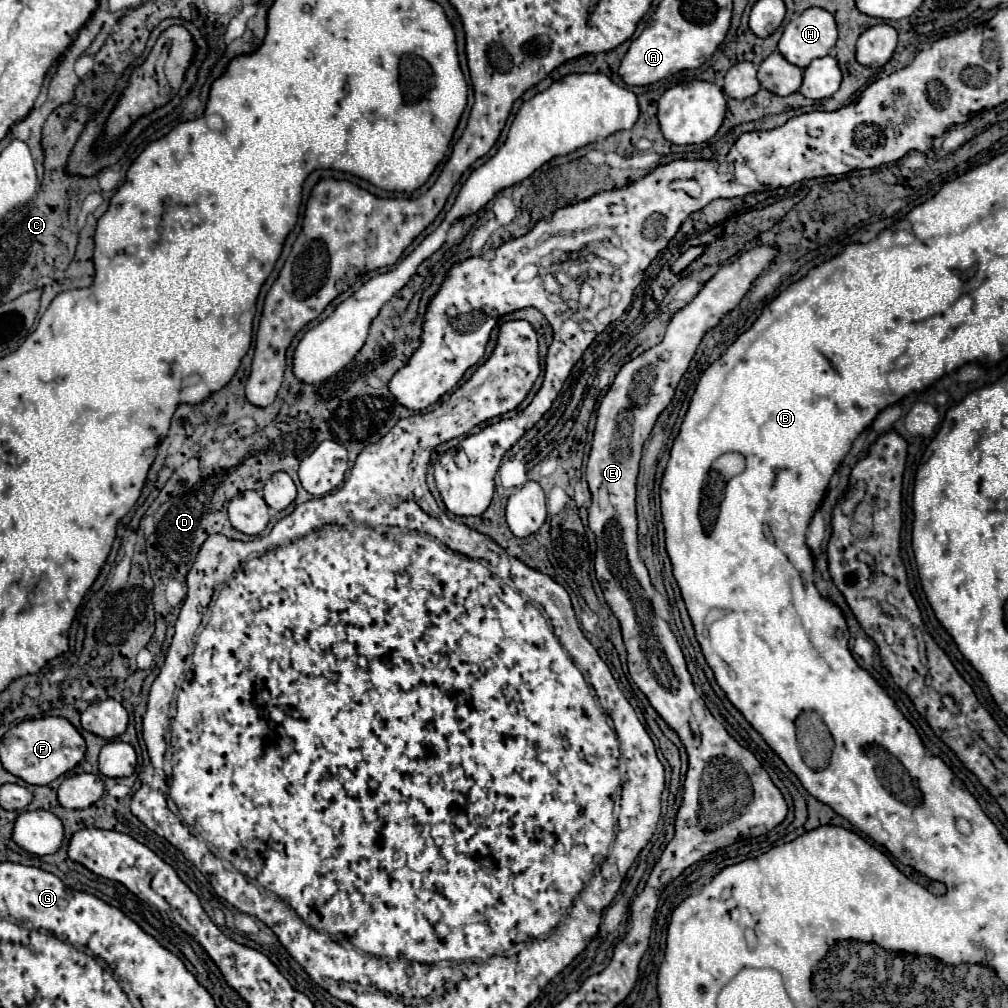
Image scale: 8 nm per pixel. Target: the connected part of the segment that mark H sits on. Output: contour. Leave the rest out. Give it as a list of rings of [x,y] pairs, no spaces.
[[[810,7],[786,25],[778,51],[792,65],[804,69],[810,61],[832,53],[836,39],[836,21],[832,13],[820,7]]]

